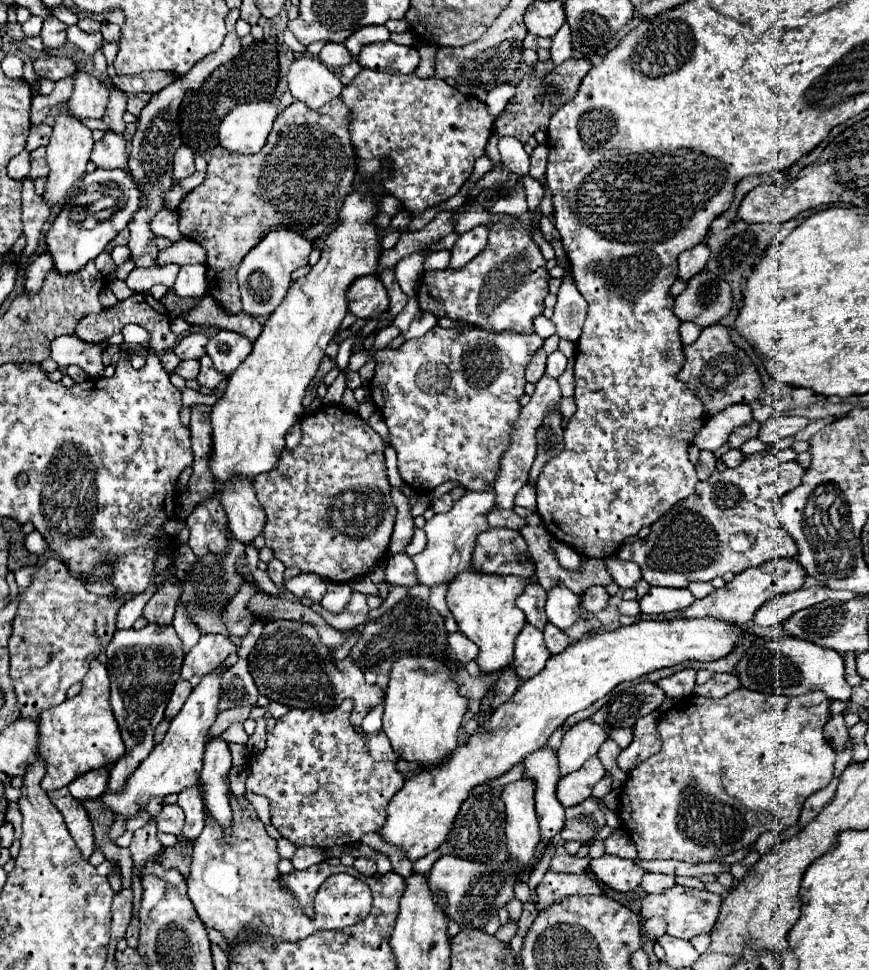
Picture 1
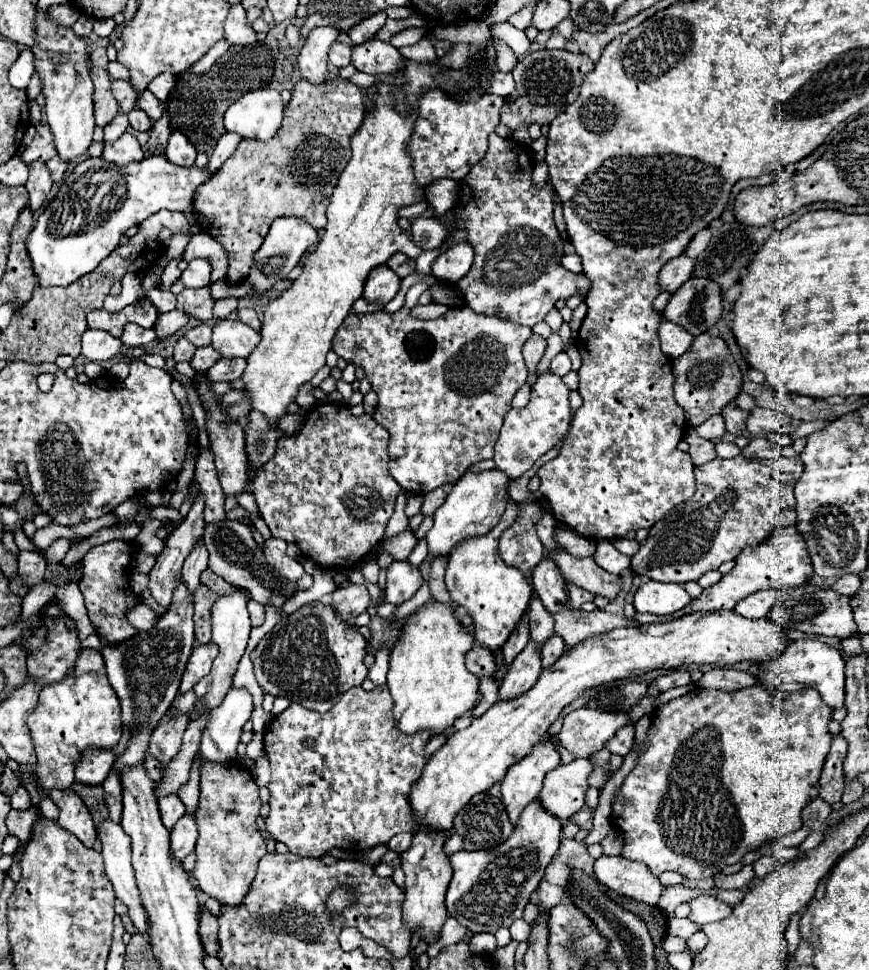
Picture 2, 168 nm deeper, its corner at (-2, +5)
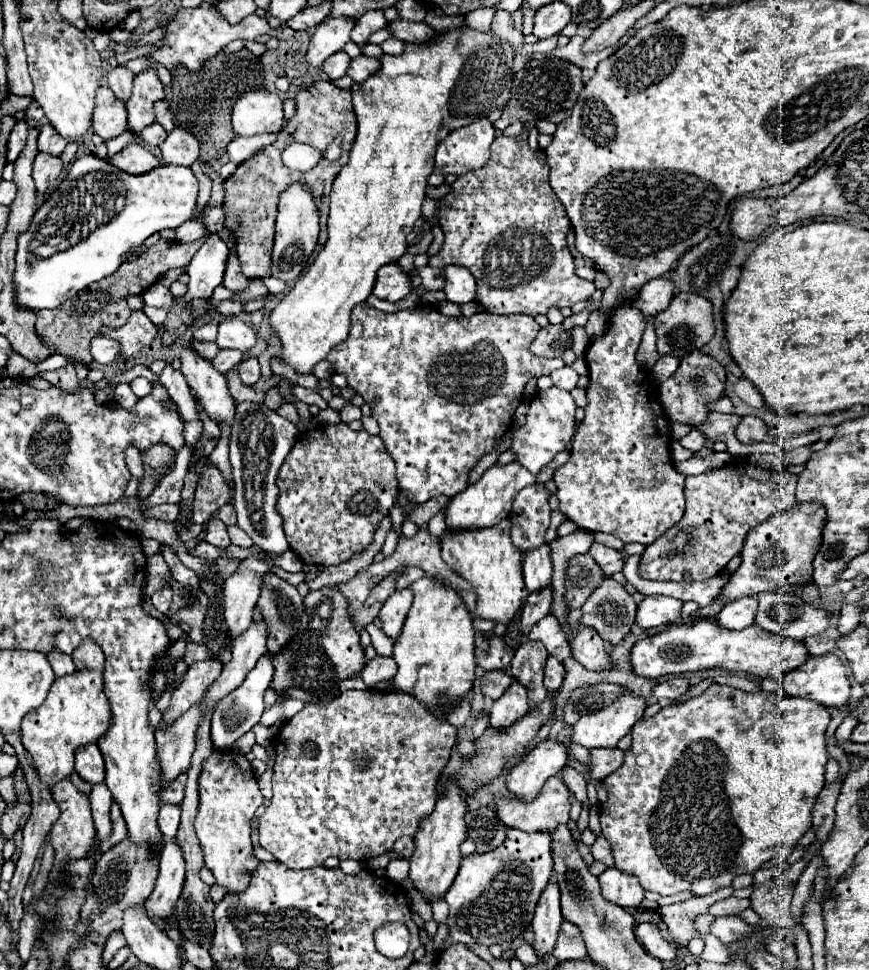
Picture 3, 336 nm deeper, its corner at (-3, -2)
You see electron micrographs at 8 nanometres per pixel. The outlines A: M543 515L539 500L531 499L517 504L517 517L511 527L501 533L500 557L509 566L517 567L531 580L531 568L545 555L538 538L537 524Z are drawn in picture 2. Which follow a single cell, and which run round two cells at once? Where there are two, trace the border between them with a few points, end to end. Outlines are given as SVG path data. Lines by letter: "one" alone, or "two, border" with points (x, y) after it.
A: one

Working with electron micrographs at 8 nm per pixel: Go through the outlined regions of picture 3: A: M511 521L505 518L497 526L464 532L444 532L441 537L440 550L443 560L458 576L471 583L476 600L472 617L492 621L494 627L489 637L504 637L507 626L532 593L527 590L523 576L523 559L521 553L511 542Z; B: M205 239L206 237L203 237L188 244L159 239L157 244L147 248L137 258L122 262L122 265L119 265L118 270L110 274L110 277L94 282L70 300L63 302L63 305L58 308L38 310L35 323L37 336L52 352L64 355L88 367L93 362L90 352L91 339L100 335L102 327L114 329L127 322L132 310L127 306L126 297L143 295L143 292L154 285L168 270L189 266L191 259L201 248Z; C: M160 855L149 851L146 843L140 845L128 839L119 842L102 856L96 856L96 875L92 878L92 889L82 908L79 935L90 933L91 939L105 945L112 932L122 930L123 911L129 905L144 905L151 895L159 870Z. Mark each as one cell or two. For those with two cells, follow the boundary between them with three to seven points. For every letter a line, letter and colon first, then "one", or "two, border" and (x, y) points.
A: one
B: one
C: one

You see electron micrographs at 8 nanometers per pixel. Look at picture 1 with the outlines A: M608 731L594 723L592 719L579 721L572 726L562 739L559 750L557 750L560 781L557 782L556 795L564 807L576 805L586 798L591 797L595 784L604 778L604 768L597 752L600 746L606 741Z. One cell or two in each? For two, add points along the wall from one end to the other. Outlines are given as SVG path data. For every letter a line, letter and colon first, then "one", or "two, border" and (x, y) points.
A: two, border (596, 755), (593, 754), (576, 770), (561, 776)

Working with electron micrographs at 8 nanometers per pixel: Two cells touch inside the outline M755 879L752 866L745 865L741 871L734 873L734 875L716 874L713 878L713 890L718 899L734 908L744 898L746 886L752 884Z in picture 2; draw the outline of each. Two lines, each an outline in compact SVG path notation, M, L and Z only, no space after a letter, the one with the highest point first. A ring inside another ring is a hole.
M745 865L741 871L734 875L716 874L713 888L719 890L745 890L746 886L755 881L754 870L751 865Z
M713 888L713 890L718 899L724 901L724 903L727 903L733 908L740 904L745 894L745 890L719 890L716 888Z

